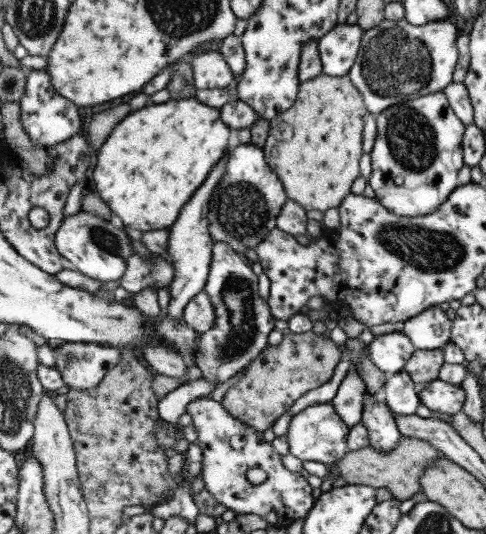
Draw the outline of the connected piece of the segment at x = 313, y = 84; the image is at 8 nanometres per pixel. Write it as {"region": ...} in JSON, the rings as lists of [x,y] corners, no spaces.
{"region":[[[325,73],[300,85],[296,104],[271,121],[272,129],[264,148],[269,166],[280,175],[288,198],[299,203],[306,211],[329,211],[341,208],[361,176],[360,161],[363,156],[363,129],[368,105],[364,94],[352,82],[350,75],[333,77]]]}

